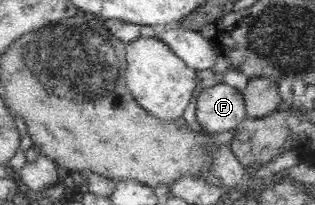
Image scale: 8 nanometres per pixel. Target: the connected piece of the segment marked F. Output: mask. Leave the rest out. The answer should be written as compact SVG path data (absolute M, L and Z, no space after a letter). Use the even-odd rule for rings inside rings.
M227 83L205 88L196 103L197 128L207 133L233 130L247 117L242 91Z

